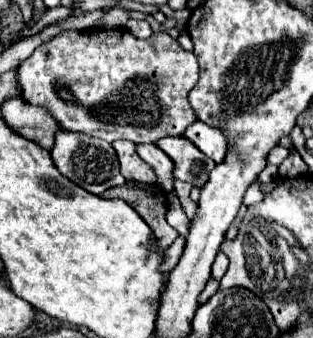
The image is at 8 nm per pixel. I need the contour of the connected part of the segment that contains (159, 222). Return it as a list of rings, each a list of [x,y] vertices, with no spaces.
[[[126,182],[124,186],[106,190],[102,196],[122,198],[126,204],[130,204],[142,216],[142,220],[152,228],[160,248],[168,248],[174,242],[176,230],[166,222],[166,192],[160,190],[156,184]]]

